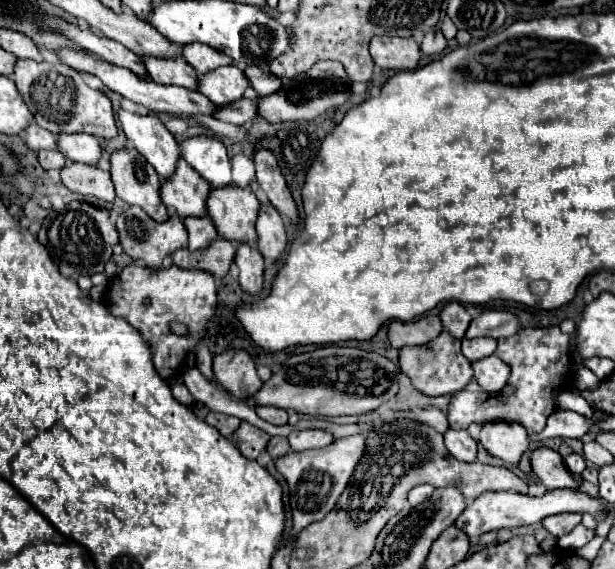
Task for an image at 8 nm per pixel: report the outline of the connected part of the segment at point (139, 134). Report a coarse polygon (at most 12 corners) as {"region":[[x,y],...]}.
{"region":[[118,110],[130,144],[160,178],[176,170],[178,142],[158,116]]}

